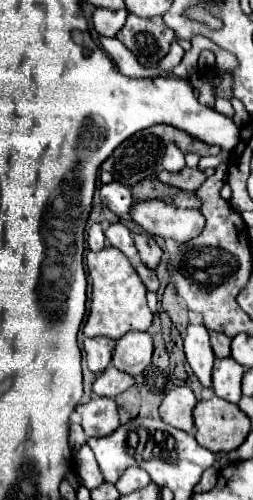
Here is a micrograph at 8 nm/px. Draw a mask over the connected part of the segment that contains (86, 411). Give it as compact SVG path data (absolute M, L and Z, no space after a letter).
M92 398L86 404L80 404L76 412L82 416L82 428L86 436L100 438L116 430L118 422L118 408L112 398Z

